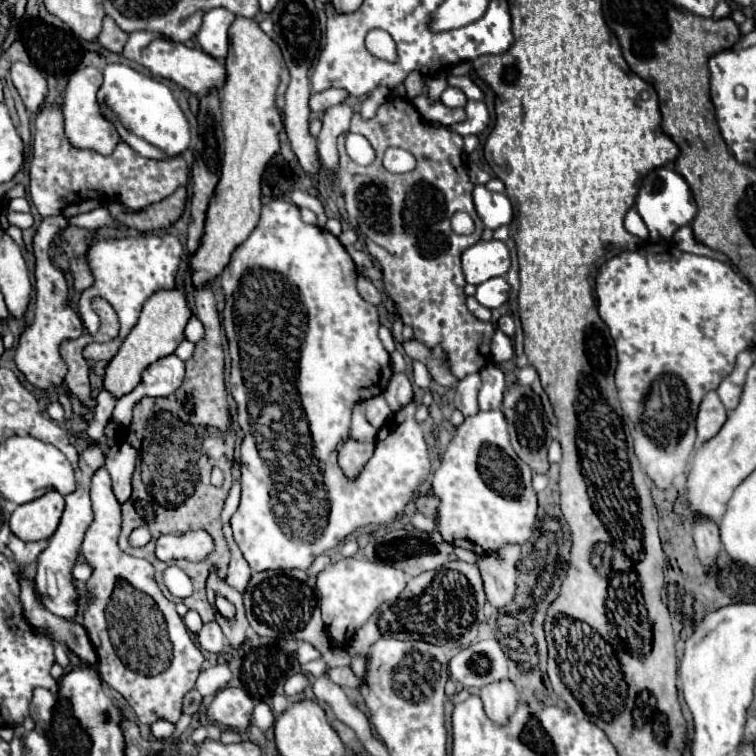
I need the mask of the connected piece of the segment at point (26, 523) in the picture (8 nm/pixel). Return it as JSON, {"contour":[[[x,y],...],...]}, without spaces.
{"contour":[[[48,491],[42,497],[18,505],[10,517],[10,529],[22,541],[50,539],[64,511],[64,497],[58,491]]]}

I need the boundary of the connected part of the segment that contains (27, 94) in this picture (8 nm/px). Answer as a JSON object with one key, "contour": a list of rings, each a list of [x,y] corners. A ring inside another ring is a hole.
{"contour":[[[18,61],[10,69],[10,77],[12,77],[12,83],[14,83],[16,91],[20,93],[26,109],[32,113],[38,113],[38,109],[44,103],[46,93],[48,93],[48,83],[42,77],[42,73],[38,69],[32,69],[32,65],[24,65],[22,61]]]}

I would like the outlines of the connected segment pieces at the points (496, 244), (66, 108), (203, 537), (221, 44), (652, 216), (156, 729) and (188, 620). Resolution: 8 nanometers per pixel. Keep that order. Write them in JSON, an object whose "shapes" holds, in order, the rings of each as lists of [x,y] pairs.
{"shapes":[[[[478,241],[462,253],[464,277],[472,285],[480,285],[492,277],[506,275],[510,269],[510,251],[504,241]]],[[[84,67],[68,79],[68,85],[64,89],[64,101],[62,101],[62,113],[64,113],[64,133],[72,147],[76,149],[90,149],[102,155],[110,155],[116,143],[120,141],[114,125],[110,125],[102,113],[100,105],[96,101],[96,91],[102,85],[102,73],[96,67]]],[[[188,531],[182,535],[162,535],[156,543],[156,557],[162,561],[204,561],[214,551],[214,539],[208,531]]],[[[216,7],[216,9],[210,9],[204,13],[204,21],[202,21],[202,27],[196,35],[196,41],[214,59],[226,57],[226,53],[228,53],[228,27],[232,25],[234,19],[236,19],[236,15],[230,13],[228,9],[222,9],[222,7]]],[[[658,167],[644,177],[638,193],[638,201],[636,201],[636,211],[648,225],[650,239],[664,241],[664,239],[670,239],[676,229],[690,225],[690,221],[696,215],[696,201],[690,185],[680,173],[676,173],[672,167]]],[[[160,719],[160,721],[156,721],[152,725],[152,735],[156,739],[168,739],[172,733],[174,733],[174,725],[168,723],[168,721],[164,721],[164,719]]],[[[188,611],[188,613],[184,615],[184,623],[186,623],[186,627],[188,627],[192,633],[198,633],[198,631],[202,629],[202,619],[200,619],[200,615],[198,615],[196,611]]]]}

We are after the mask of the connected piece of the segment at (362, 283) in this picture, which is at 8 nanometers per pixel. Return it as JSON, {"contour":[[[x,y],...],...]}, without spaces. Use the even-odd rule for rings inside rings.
{"contour":[[[362,275],[358,277],[358,293],[360,293],[360,297],[364,297],[364,301],[368,301],[372,305],[380,305],[380,301],[382,301],[380,291],[372,285],[370,279],[366,279]]]}

